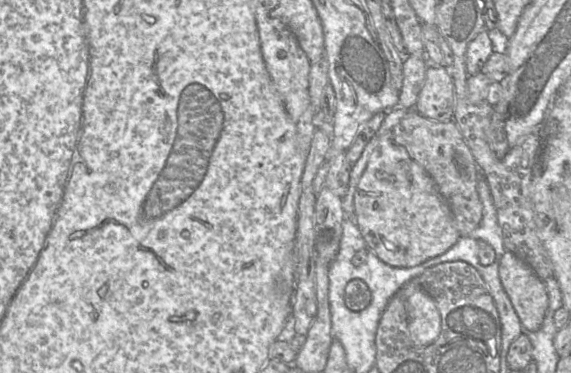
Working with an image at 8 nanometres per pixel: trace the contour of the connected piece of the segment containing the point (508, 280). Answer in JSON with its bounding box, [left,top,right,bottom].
[499,251,548,332]

